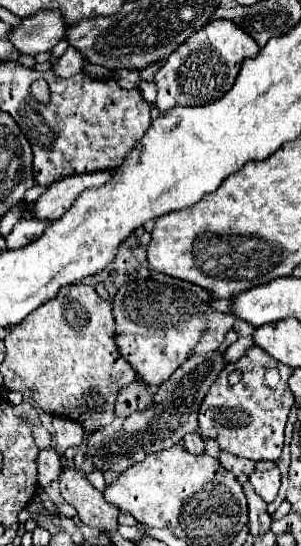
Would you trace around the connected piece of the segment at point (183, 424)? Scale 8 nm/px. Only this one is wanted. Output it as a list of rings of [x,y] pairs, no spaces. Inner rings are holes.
[[[215,349],[205,355],[191,355],[173,375],[167,383],[159,387],[159,391],[153,397],[153,403],[139,413],[133,413],[125,419],[121,431],[115,437],[109,437],[103,441],[101,449],[93,457],[93,463],[97,469],[113,469],[117,473],[125,471],[137,461],[143,461],[145,455],[157,453],[161,449],[167,449],[175,443],[179,443],[187,433],[195,433],[199,429],[197,425],[197,411],[207,395],[211,383],[219,377],[219,373],[227,367],[225,355]]]

